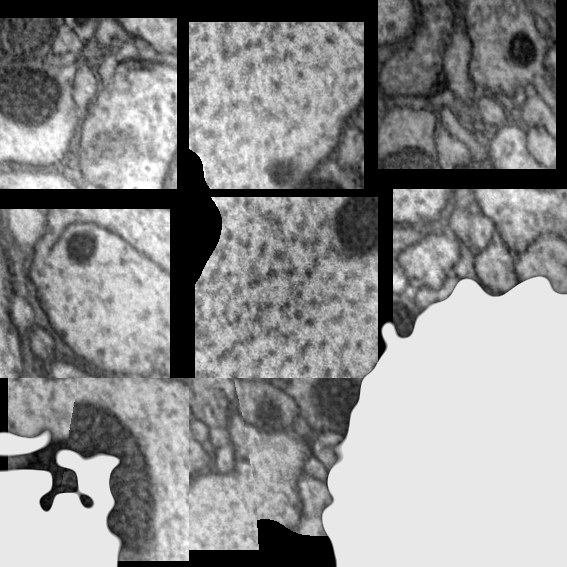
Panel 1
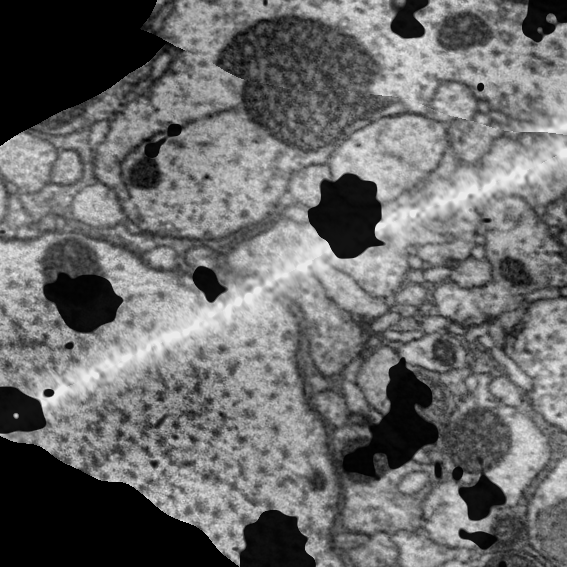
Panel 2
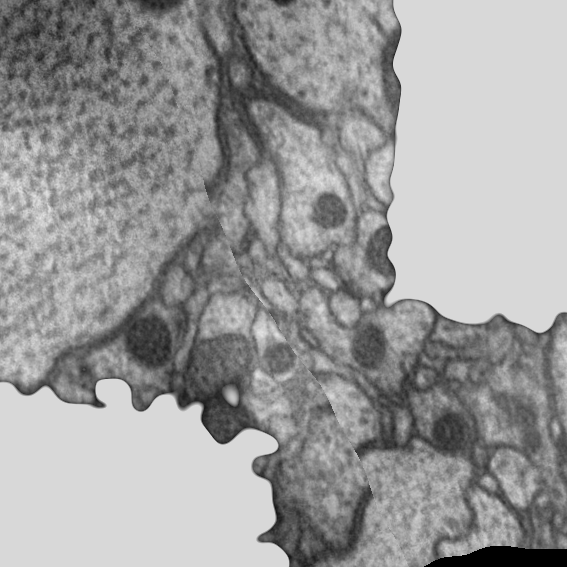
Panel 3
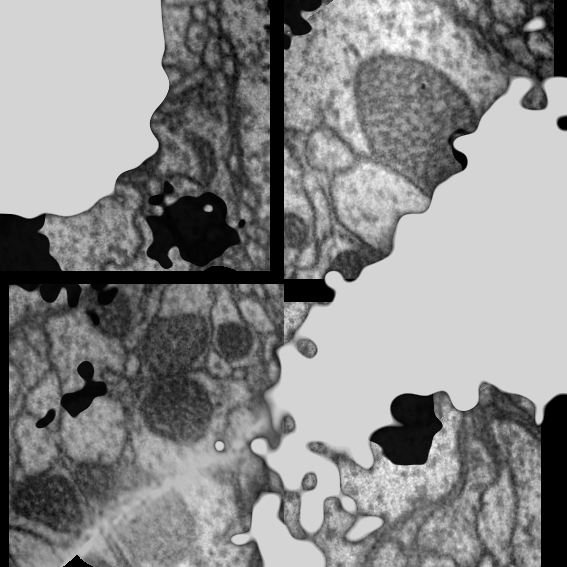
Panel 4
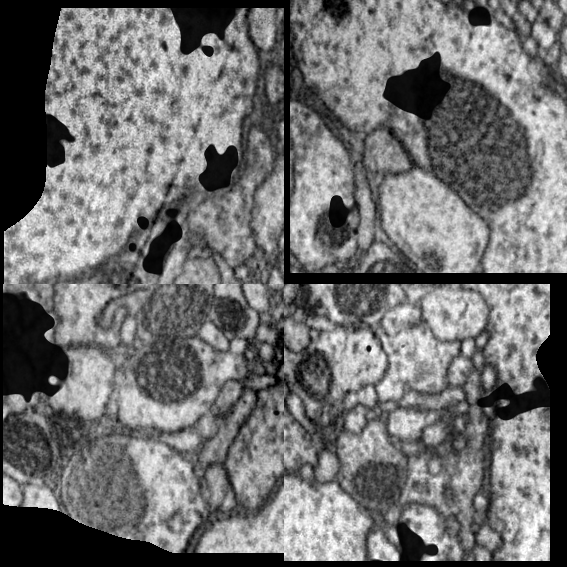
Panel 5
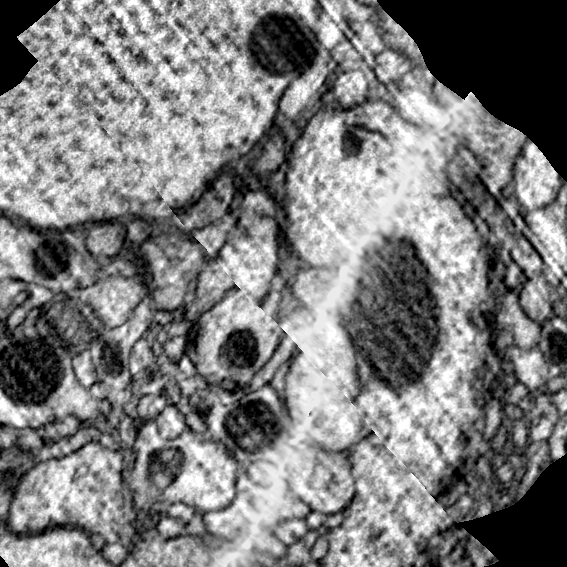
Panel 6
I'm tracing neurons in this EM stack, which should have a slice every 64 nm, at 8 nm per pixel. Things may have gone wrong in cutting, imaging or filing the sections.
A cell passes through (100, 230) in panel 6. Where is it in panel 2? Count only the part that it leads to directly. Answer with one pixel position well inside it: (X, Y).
(332, 406)

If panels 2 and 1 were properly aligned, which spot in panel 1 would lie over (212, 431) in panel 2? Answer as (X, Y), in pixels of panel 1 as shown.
(265, 58)

